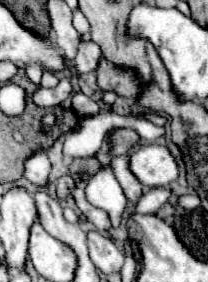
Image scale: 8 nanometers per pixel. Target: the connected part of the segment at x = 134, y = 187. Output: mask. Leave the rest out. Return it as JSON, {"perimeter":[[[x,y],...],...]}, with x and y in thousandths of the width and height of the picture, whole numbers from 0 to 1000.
{"perimeter":[[[553,454],[524,468],[524,553],[534,553],[534,603],[563,631],[563,645],[582,652],[601,695],[620,716],[659,723],[659,709],[678,702],[678,645],[649,631],[649,617],[620,596],[620,560],[639,546],[639,525],[668,511],[668,475],[639,454]]]}

